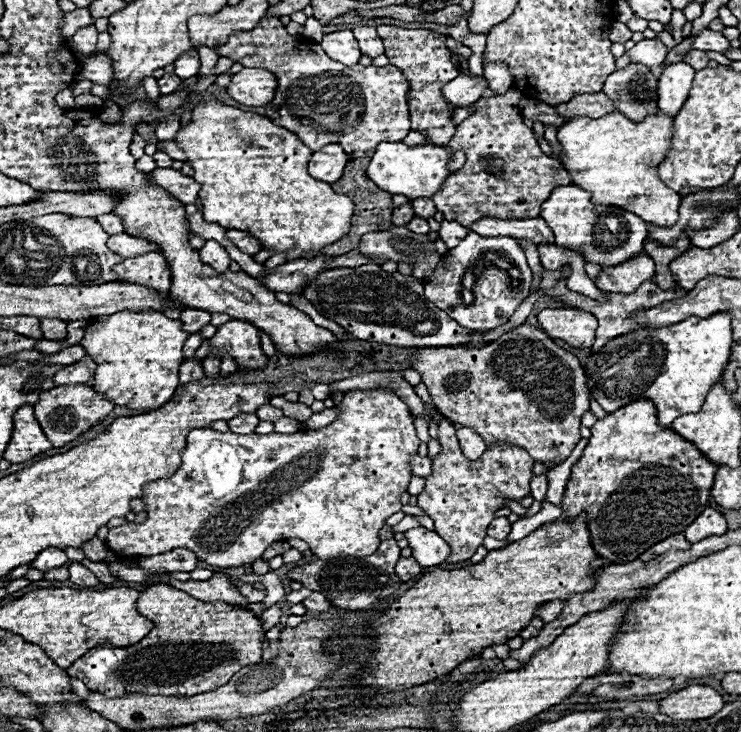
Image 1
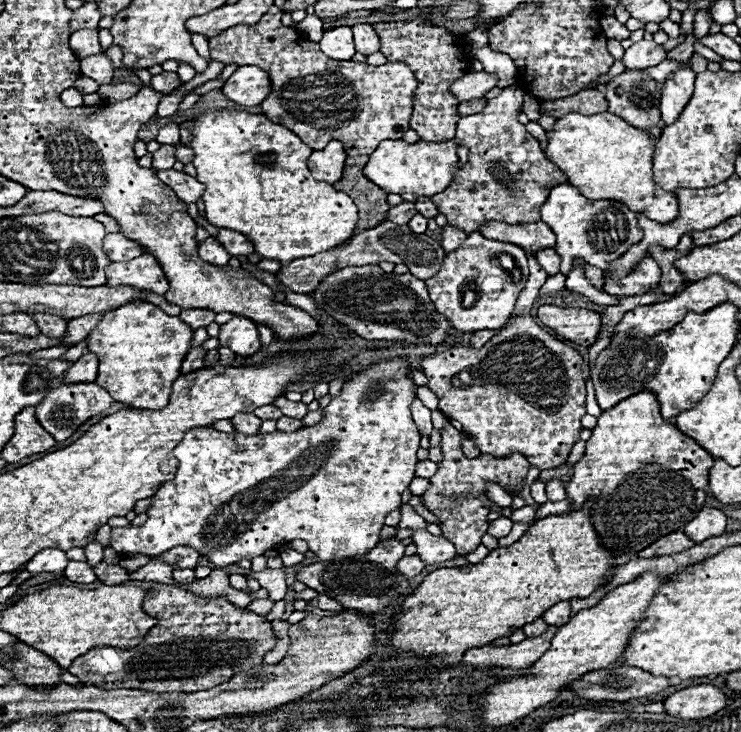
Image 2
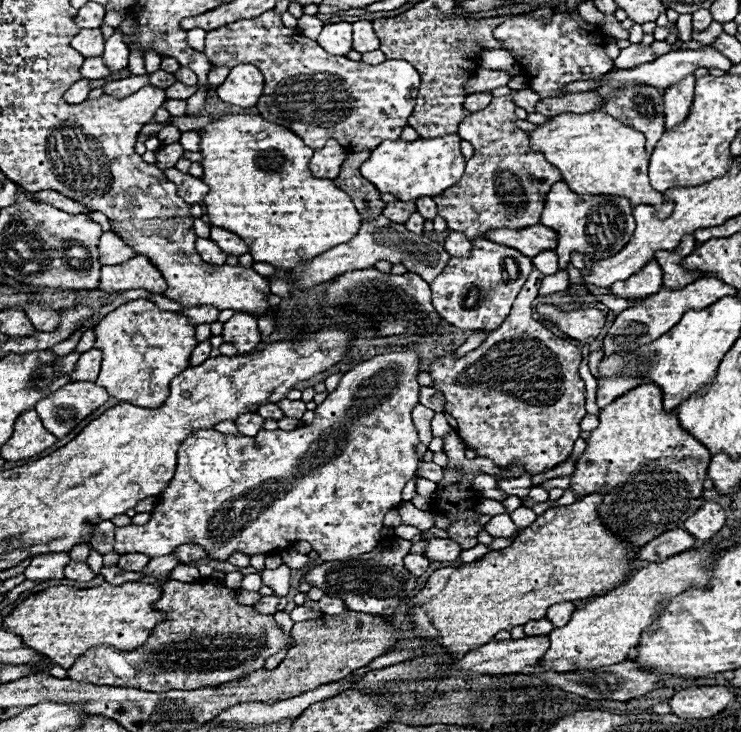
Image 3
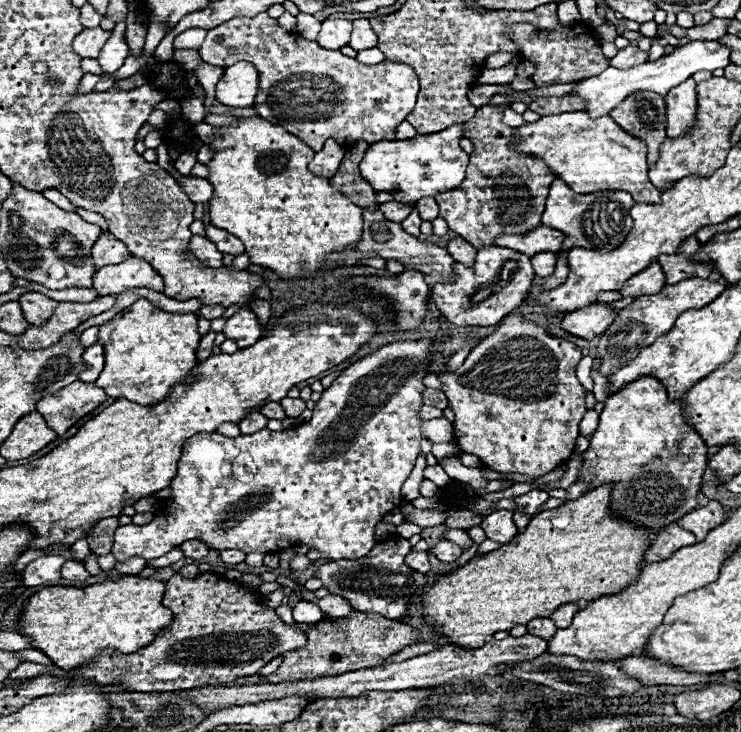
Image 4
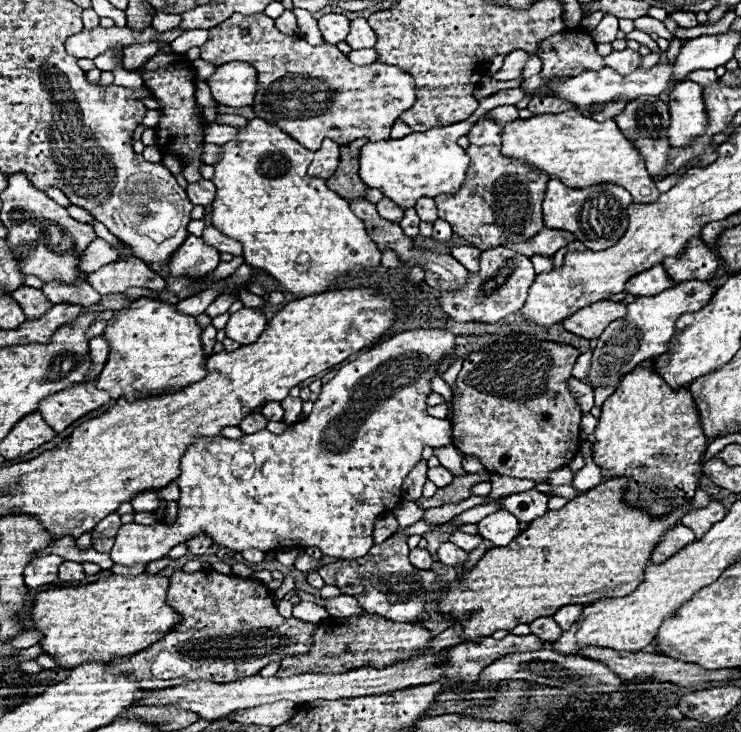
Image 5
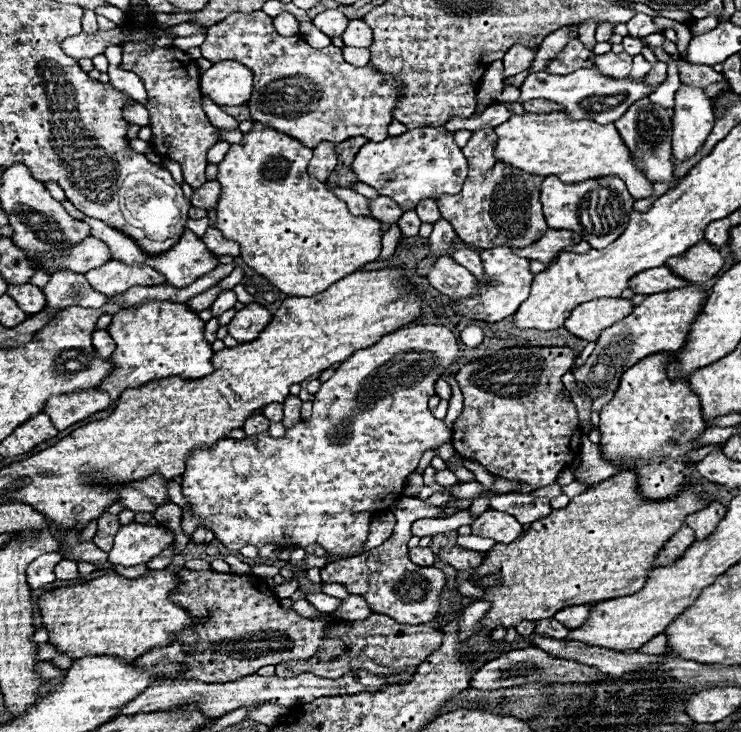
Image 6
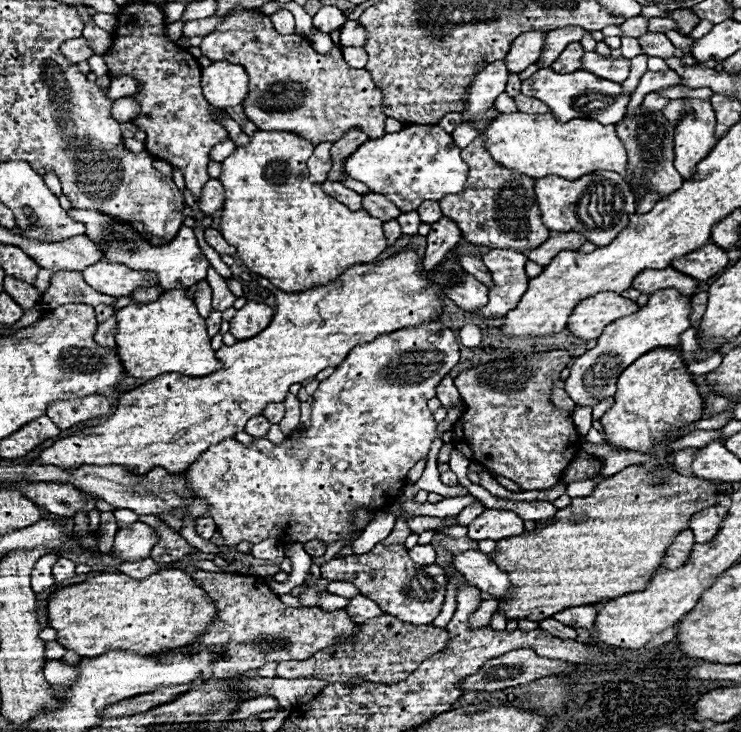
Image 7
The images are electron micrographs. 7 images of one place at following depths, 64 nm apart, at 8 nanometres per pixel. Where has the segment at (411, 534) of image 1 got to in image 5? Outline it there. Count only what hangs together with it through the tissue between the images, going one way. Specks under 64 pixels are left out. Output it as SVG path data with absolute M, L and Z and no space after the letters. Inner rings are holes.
M444 542L438 548L438 560L446 566L460 566L468 560L468 552L464 552L462 548L458 548L452 542Z

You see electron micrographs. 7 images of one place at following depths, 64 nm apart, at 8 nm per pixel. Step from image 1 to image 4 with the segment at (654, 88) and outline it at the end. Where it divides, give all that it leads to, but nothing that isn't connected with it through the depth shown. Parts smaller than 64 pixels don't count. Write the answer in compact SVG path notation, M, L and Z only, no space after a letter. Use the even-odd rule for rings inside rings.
M636 92L628 96L610 116L626 132L640 138L648 148L648 166L652 168L660 156L660 146L666 140L666 104L664 96L654 92Z

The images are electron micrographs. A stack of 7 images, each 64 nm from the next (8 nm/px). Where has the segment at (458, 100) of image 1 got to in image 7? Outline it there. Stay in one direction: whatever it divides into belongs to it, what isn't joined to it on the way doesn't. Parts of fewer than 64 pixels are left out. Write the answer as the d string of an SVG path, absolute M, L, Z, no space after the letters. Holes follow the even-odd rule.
M534 30L534 32L524 32L522 36L518 36L518 40L514 40L514 44L506 56L508 72L520 74L524 68L534 64L542 54L546 34L548 32Z

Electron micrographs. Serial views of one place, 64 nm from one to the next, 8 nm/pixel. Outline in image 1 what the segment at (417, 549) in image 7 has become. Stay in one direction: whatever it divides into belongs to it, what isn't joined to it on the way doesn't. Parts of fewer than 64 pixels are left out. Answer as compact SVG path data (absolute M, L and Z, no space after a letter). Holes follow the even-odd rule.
M412 556L410 558L400 558L398 564L396 564L396 572L406 582L406 580L412 580L414 576L418 576L422 572L422 566Z

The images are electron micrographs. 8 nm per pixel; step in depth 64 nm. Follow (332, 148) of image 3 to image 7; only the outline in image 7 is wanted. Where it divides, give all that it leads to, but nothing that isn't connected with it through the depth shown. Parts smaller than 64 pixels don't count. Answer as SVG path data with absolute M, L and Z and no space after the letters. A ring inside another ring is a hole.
M320 142L314 148L314 154L308 160L308 170L310 170L310 180L312 182L322 182L328 178L328 172L332 168L332 158L330 158L330 142Z

